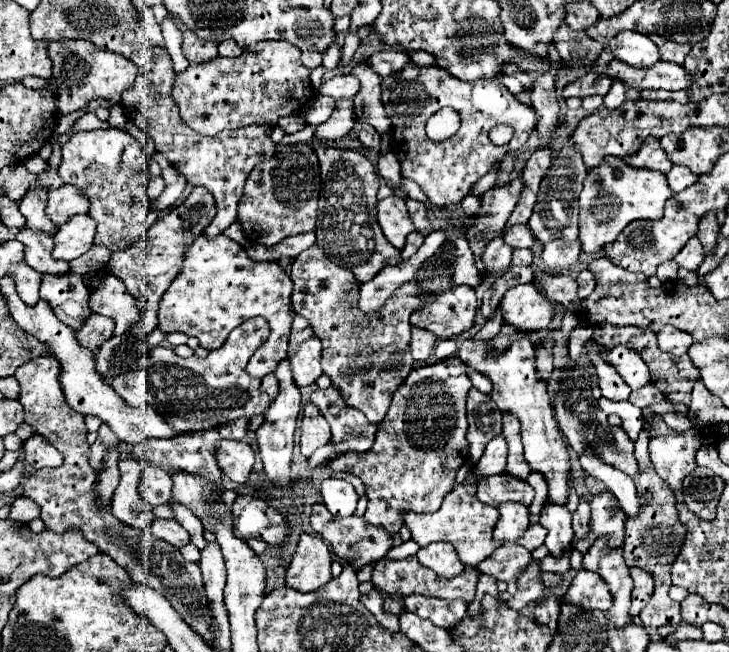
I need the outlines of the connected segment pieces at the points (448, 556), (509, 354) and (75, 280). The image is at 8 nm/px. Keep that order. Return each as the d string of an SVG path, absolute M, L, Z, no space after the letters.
M446 541L430 543L430 545L422 547L416 553L416 557L424 567L436 571L440 577L446 577L446 579L460 575L464 569L464 565L458 559L458 553L454 551L454 545L446 543Z
M466 339L460 345L458 359L464 361L466 365L478 369L492 381L492 401L498 405L502 413L514 413L520 423L520 435L524 443L524 453L530 469L540 471L548 483L548 497L546 503L568 503L568 491L570 491L570 455L568 455L568 445L564 435L558 431L558 423L554 419L550 395L546 389L544 381L536 379L536 357L534 357L534 347L528 339L516 341L506 353L502 355L490 355L486 351L486 341L474 341Z
M68 273L62 277L44 275L40 287L40 299L48 301L54 315L74 331L82 329L82 323L90 317L88 289L82 283L82 275Z

